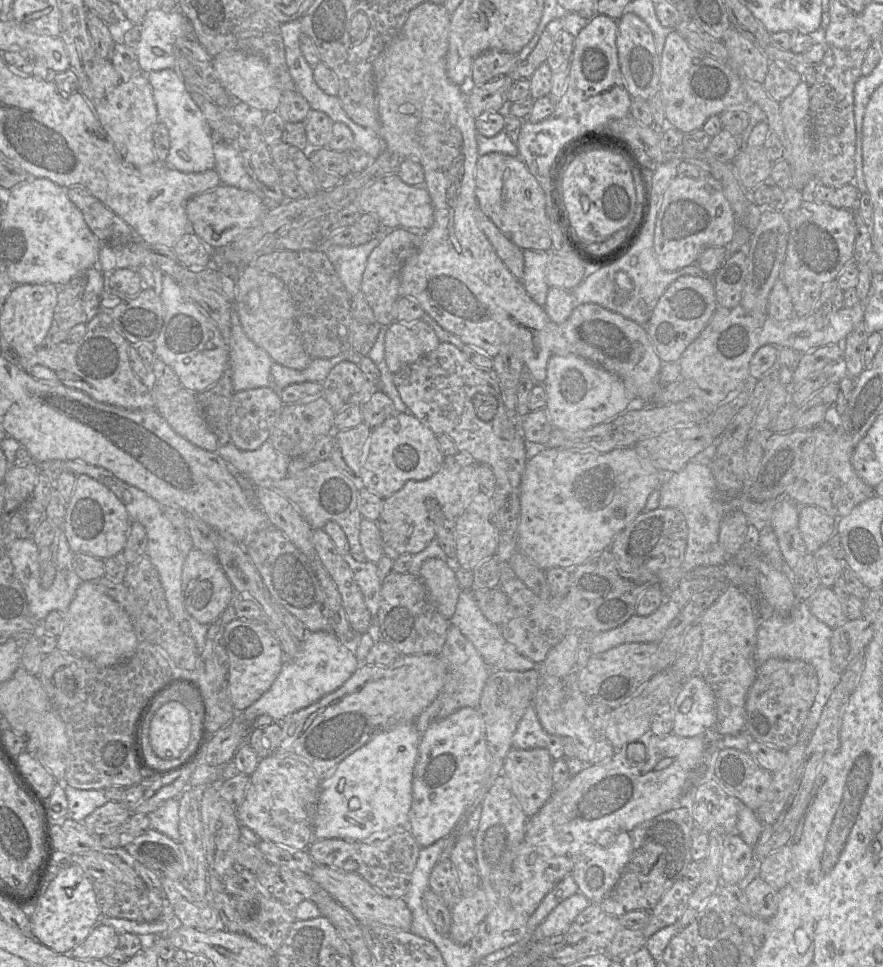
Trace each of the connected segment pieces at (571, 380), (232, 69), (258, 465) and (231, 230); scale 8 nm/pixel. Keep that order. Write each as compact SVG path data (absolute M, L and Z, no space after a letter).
M575 355L552 356L544 383L546 411L554 429L570 432L588 430L622 414L632 403L632 394L615 373Z
M224 51L212 58L212 64L222 86L233 101L248 103L264 113L276 111L282 91L266 62L259 56L236 51Z
M270 441L256 450L240 450L232 442L220 446L218 454L236 472L250 481L280 480L288 475L291 458L276 450Z
M224 184L191 197L186 204L190 231L211 250L228 246L242 232L254 225L267 209L268 207L260 195Z

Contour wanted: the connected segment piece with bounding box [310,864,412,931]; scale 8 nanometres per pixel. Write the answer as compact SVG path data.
M316 864L310 877L345 907L360 925L382 925L410 931L412 914L403 898L390 898L385 896L369 884L362 876L325 865Z

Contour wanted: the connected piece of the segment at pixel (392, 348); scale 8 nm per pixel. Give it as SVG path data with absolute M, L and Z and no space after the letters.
M423 320L394 321L388 326L385 334L384 350L387 366L394 374L433 351L439 343L434 329Z

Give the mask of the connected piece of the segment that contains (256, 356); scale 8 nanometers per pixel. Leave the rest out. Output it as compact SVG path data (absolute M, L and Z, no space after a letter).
M233 310L229 338L229 368L234 393L258 387L273 387L272 363L270 355L246 335L237 312Z

